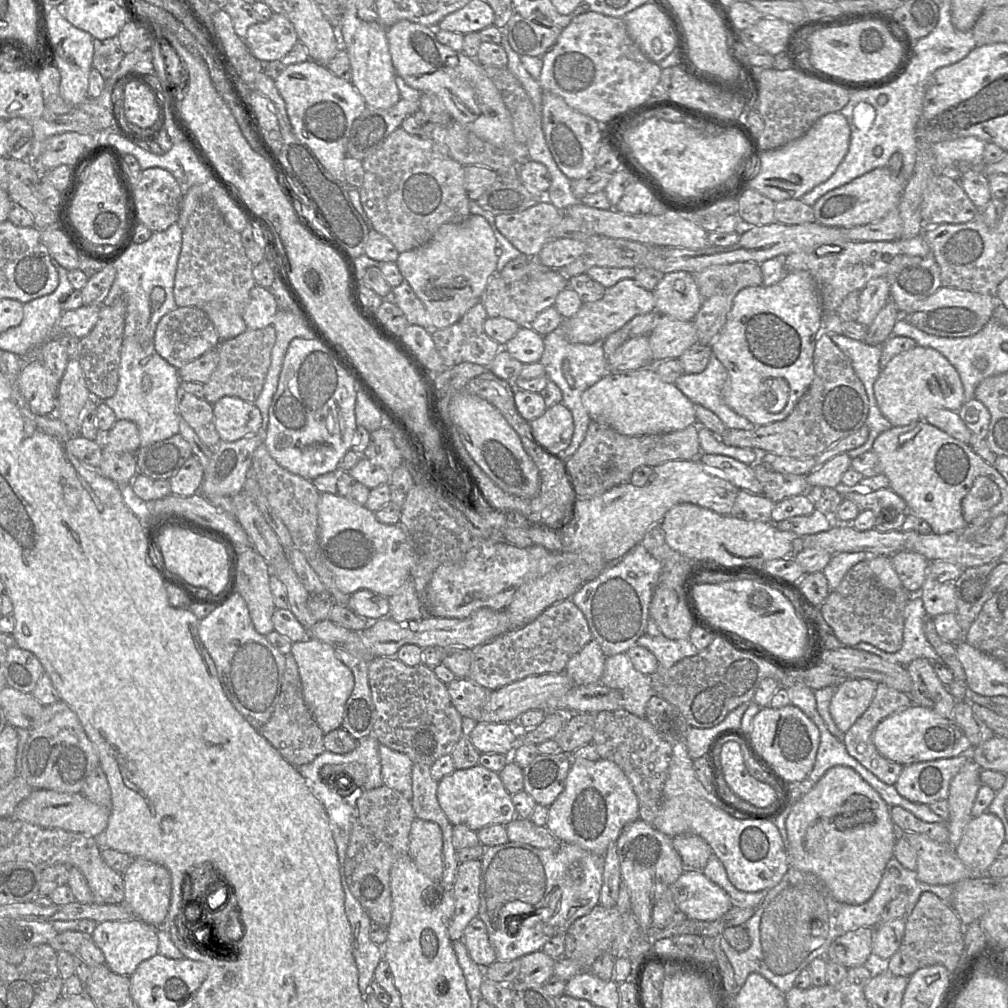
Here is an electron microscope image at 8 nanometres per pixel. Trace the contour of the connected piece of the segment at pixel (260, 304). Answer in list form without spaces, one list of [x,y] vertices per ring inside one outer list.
[[[255,285],[242,312],[242,318],[248,329],[263,329],[271,326],[278,306],[269,289]]]

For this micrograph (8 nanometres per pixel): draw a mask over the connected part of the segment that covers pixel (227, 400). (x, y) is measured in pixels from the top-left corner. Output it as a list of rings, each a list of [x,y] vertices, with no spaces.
[[[222,397],[213,404],[213,414],[216,430],[223,442],[235,442],[260,433],[260,410],[239,397]]]

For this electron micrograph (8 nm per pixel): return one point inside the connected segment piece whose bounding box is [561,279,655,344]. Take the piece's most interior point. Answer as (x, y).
(594, 321)

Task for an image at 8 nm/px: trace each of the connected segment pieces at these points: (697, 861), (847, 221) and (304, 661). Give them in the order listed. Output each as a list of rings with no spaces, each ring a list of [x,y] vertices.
[[[680,834],[672,838],[672,845],[679,854],[685,869],[702,871],[712,856],[706,841],[695,834]]]
[[[887,167],[876,168],[853,181],[835,188],[812,206],[817,223],[830,227],[850,228],[863,226],[884,218],[898,208],[905,182]]]
[[[307,637],[292,644],[302,684],[304,701],[324,734],[342,726],[346,702],[354,688],[352,671],[338,658],[335,648],[320,640]]]

